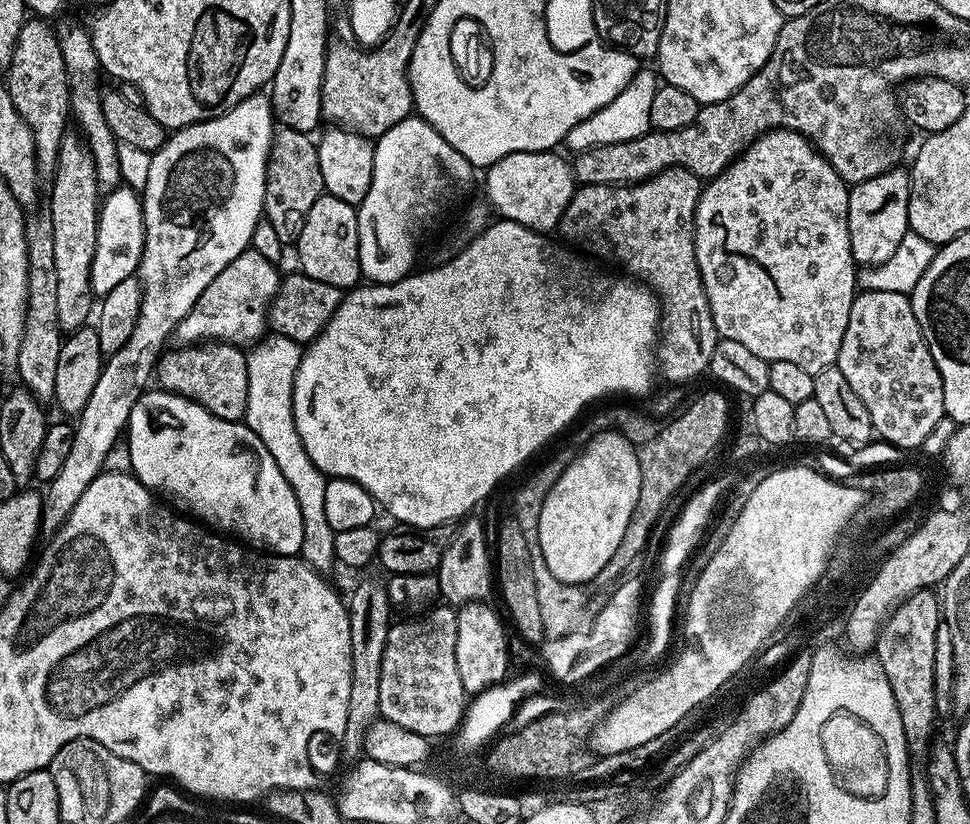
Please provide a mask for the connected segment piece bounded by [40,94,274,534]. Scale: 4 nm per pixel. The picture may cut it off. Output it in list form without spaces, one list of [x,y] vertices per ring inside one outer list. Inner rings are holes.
[[[264,94],[248,96],[238,106],[234,106],[229,112],[224,112],[221,116],[215,116],[213,120],[203,120],[185,128],[175,129],[165,139],[164,145],[152,153],[150,174],[146,177],[146,186],[142,189],[142,203],[144,206],[144,249],[142,250],[142,258],[140,259],[140,267],[138,269],[138,277],[142,286],[141,310],[134,324],[133,333],[130,334],[130,338],[126,339],[125,345],[103,361],[103,368],[100,375],[98,375],[97,385],[94,386],[89,401],[86,402],[85,408],[80,411],[78,419],[75,421],[74,427],[76,433],[74,434],[74,446],[70,450],[70,455],[66,458],[66,463],[62,465],[62,470],[58,470],[58,478],[47,481],[46,488],[48,488],[48,493],[46,491],[43,493],[42,507],[40,510],[40,527],[45,533],[53,534],[61,528],[70,512],[74,510],[74,506],[78,506],[78,498],[82,498],[86,486],[90,486],[90,482],[94,482],[94,478],[105,471],[110,450],[117,447],[119,440],[116,439],[119,436],[121,439],[122,433],[127,429],[130,410],[134,410],[134,402],[138,402],[138,398],[143,396],[149,387],[150,381],[153,379],[156,371],[156,361],[160,359],[162,353],[165,351],[166,345],[169,343],[169,341],[167,342],[168,338],[170,340],[173,337],[178,322],[182,322],[182,318],[186,318],[186,314],[190,314],[194,302],[198,302],[198,298],[202,298],[202,290],[206,290],[206,286],[210,286],[210,282],[214,282],[214,278],[218,278],[218,274],[222,274],[222,270],[226,270],[226,266],[230,266],[230,262],[234,262],[234,258],[238,258],[238,254],[249,251],[252,243],[252,235],[254,234],[254,226],[258,226],[258,222],[264,214],[264,195],[266,194],[266,178],[268,177],[268,155],[272,149],[272,137],[274,135],[274,127],[272,128],[272,124],[274,125],[274,113],[271,99]]]

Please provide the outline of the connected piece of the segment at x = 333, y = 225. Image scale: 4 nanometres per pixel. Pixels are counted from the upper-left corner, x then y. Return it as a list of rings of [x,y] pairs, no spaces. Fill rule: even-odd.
[[[327,194],[320,196],[318,202],[310,206],[310,214],[306,214],[306,222],[296,240],[294,251],[300,259],[299,271],[306,273],[310,278],[318,278],[318,282],[330,282],[330,286],[341,290],[357,287],[361,283],[362,273],[358,254],[356,208],[342,202],[342,198],[334,198]]]

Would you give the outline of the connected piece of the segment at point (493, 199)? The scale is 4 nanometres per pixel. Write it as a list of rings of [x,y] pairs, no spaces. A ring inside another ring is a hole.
[[[549,150],[547,152],[519,152],[518,154],[506,154],[506,158],[498,158],[498,162],[488,165],[484,176],[484,192],[491,211],[497,217],[505,220],[513,220],[522,226],[532,228],[535,232],[548,234],[559,229],[560,219],[570,206],[570,198],[576,193],[578,187],[576,176],[572,173],[572,165],[566,159],[559,156],[559,151]]]

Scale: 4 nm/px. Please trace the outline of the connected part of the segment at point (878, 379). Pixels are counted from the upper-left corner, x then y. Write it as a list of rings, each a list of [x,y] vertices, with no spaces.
[[[857,291],[835,367],[846,374],[846,382],[850,382],[854,394],[862,398],[862,406],[874,414],[889,408],[904,420],[944,416],[942,378],[926,346],[918,318],[914,318],[911,299],[903,292]]]

